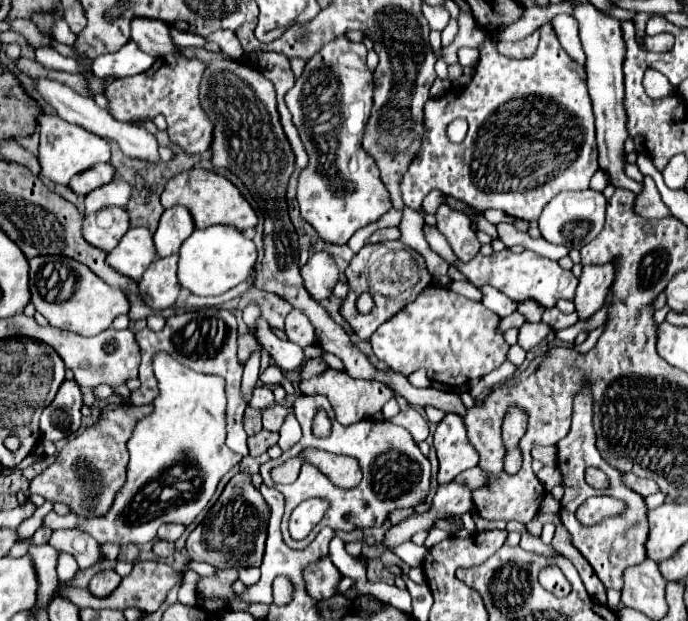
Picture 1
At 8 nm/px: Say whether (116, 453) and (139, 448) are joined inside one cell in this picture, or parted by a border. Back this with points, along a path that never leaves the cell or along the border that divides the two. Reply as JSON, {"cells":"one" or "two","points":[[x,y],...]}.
{"cells":"two","points":[[117,493],[125,484],[127,478],[128,460],[130,460],[130,453],[127,447],[128,440],[133,434],[135,425],[152,411]]}

